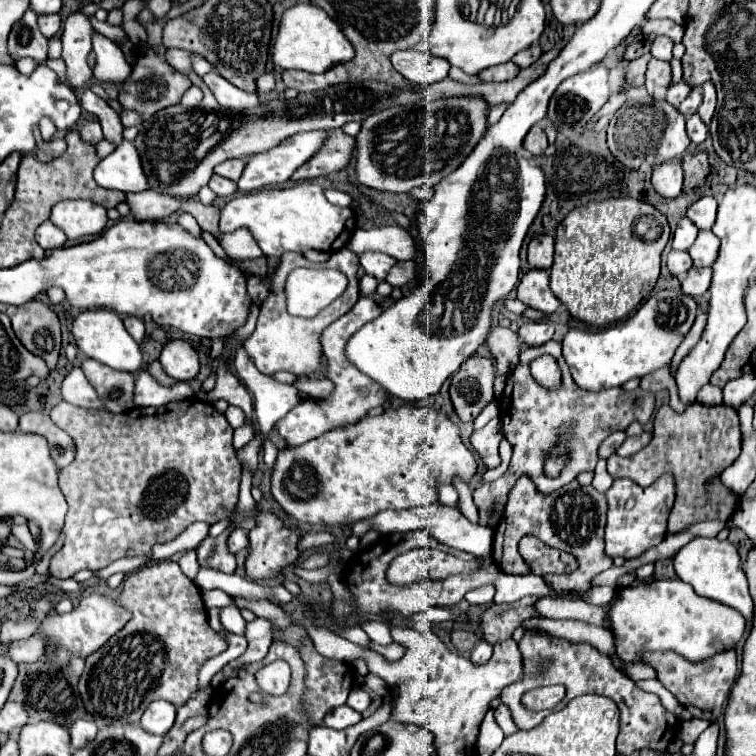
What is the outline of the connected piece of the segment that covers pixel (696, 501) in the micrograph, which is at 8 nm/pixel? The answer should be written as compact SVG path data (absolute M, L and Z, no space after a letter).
M693 402L683 414L661 406L653 418L653 440L641 452L623 458L609 456L607 472L613 478L631 478L639 486L653 484L661 474L671 472L677 482L677 498L669 516L669 532L677 534L703 520L727 520L737 508L737 494L721 482L721 472L735 462L741 452L739 414L731 406L705 406Z

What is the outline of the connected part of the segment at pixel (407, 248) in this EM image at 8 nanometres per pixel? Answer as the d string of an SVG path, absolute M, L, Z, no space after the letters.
M393 224L393 226L373 226L369 230L355 230L347 248L355 254L365 250L377 250L389 254L395 260L413 260L417 254L411 234Z

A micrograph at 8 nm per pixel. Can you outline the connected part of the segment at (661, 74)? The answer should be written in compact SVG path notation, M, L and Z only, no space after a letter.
M651 58L649 68L647 68L647 82L645 82L649 94L653 94L653 90L659 88L659 86L667 88L669 84L671 84L671 66L669 66L669 62Z

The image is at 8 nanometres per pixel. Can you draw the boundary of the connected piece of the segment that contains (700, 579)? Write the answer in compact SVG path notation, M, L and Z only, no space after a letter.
M697 536L673 556L673 568L679 580L691 584L699 596L709 596L711 600L737 608L747 620L753 618L753 600L747 590L747 578L741 568L741 558L737 548L729 540Z

